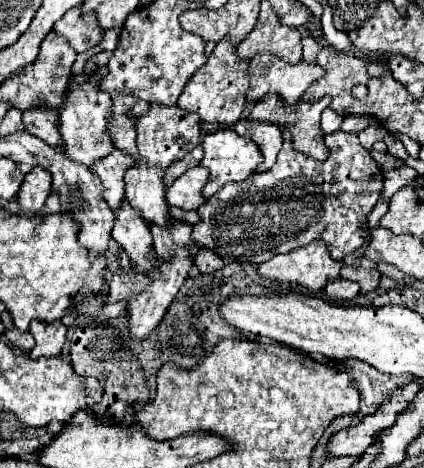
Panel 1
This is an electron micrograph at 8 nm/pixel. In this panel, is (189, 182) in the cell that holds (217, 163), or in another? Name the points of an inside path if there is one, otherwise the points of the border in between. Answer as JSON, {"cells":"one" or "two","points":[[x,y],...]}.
{"cells":"two","points":[[201,164],[210,170],[208,183],[206,183],[206,186],[203,190],[204,197],[207,198]]}

